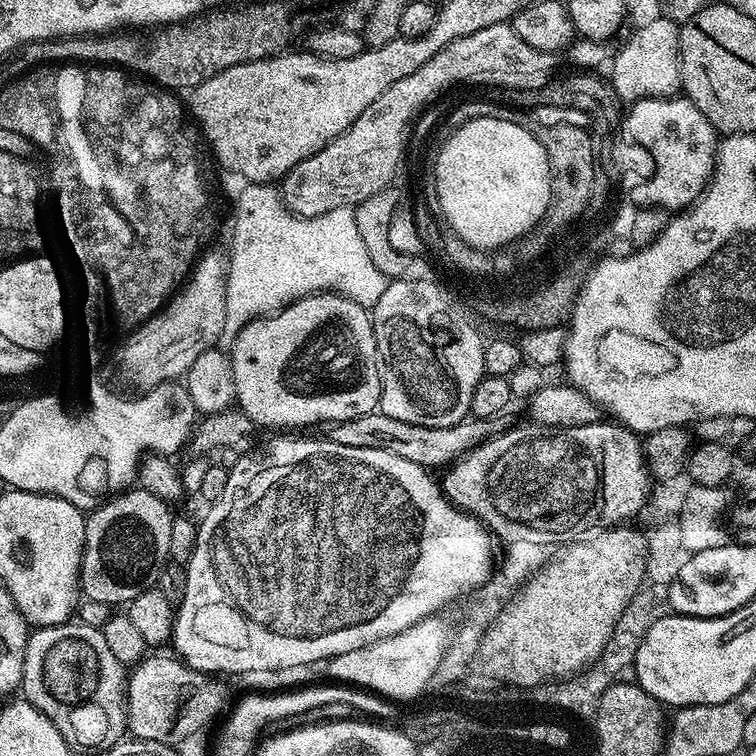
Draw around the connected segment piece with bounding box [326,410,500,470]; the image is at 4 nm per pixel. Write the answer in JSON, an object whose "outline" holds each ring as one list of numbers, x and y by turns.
{"outline":[[382,411,367,412,358,418,343,420,327,429,327,439,338,442,338,446,359,446,361,450,381,448,390,454,398,454,398,458,407,458,409,462,418,462,418,466,429,470,443,469,456,463,460,457,472,448,496,436,496,428,500,428,500,420,494,417,476,417,460,420,454,426,414,426,410,422,398,422,398,418,390,418]]}

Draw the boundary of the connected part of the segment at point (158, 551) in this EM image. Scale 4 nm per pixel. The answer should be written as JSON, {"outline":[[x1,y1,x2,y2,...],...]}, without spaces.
{"outline":[[136,486,87,513,84,521,84,553,80,563,80,590,84,600,127,606,131,600,138,598,138,594,159,585,162,570,170,563,170,530,174,512,168,508,171,507,165,501,153,499,146,489]]}

